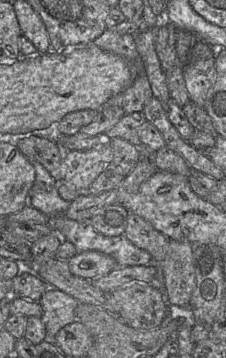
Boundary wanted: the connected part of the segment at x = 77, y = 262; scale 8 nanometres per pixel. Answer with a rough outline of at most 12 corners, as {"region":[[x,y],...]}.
{"region":[[98,251],[68,260],[72,274],[88,280],[117,268],[113,257]]}

